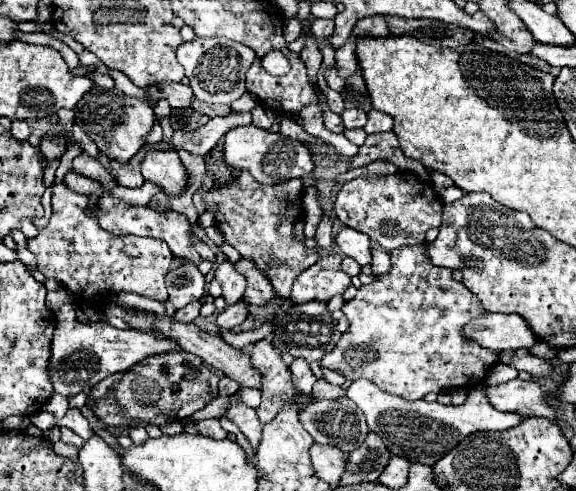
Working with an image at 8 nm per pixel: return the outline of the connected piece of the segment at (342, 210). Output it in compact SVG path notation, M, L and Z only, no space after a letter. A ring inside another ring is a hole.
M410 172L370 174L346 182L336 196L334 212L344 226L366 234L384 250L424 244L426 232L442 224L442 200L438 200L434 186Z

